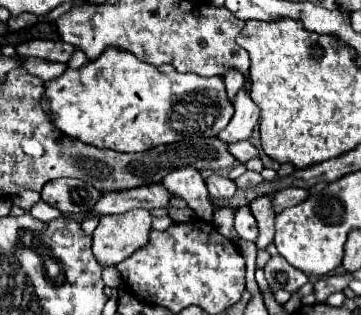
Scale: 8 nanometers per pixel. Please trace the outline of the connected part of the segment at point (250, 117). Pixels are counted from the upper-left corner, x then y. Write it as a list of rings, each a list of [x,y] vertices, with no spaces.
[[[240,87],[240,91],[236,93],[234,99],[234,117],[230,119],[230,123],[218,133],[218,139],[222,139],[224,143],[236,143],[242,139],[248,139],[252,135],[254,125],[260,119],[260,111],[258,105],[254,105],[254,101],[250,99],[250,93],[246,87]]]

